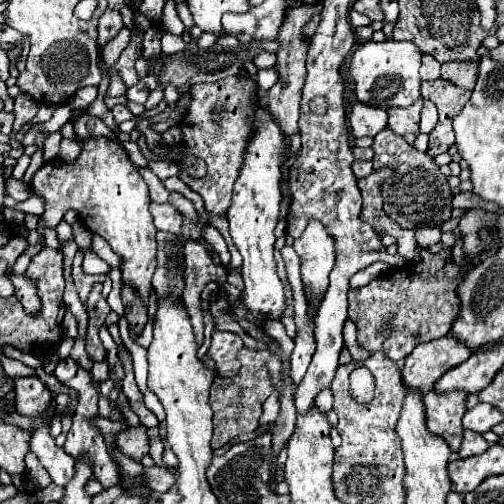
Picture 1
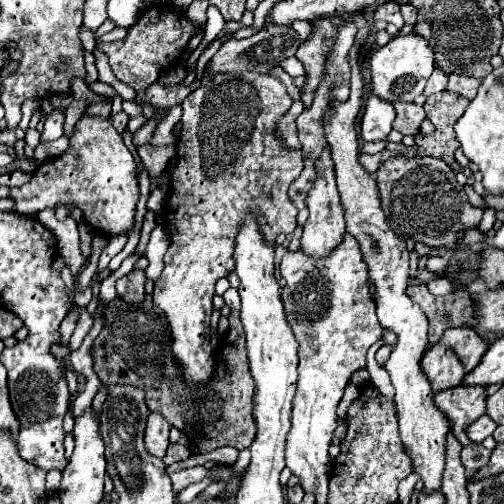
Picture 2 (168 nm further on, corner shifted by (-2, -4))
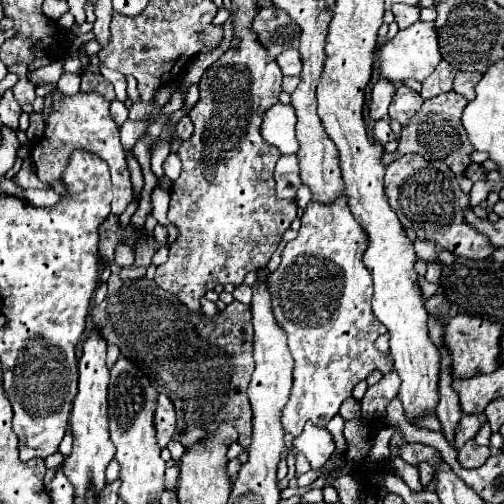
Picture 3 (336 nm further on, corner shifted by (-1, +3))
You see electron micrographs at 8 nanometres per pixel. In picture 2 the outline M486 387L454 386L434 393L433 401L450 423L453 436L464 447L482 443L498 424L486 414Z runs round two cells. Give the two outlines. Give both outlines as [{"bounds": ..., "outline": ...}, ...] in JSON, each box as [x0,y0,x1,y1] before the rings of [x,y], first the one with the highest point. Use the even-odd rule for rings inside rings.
[{"bounds":[433,386,486,447],"outline":[[[454,386],[434,393],[433,401],[450,423],[453,436],[464,447],[471,444],[467,428],[486,413],[486,387]]]},{"bounds":[467,413,497,443],"outline":[[[485,413],[467,428],[467,436],[471,443],[482,443],[488,436],[492,436],[497,426],[496,421]]]}]

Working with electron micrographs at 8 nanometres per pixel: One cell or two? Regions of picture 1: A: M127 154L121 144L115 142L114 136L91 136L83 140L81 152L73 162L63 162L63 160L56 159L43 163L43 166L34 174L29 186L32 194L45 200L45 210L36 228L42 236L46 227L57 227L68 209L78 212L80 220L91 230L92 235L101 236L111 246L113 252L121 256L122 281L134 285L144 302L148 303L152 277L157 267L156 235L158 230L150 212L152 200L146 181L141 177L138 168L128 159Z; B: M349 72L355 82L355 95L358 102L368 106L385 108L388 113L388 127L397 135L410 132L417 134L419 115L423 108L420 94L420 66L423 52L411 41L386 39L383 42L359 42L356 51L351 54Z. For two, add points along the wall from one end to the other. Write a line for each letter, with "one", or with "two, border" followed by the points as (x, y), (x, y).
A: one
B: two, border (420, 99), (416, 99), (404, 107), (393, 106), (387, 109)

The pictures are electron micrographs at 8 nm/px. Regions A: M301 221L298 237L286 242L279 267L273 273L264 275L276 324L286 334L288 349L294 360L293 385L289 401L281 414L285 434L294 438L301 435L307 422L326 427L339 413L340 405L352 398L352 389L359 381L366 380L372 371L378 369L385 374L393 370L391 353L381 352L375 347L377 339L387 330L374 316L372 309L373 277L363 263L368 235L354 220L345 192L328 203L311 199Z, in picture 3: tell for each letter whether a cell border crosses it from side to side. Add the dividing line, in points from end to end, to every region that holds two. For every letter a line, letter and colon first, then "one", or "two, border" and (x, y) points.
A: one

